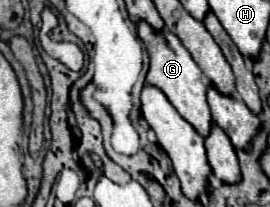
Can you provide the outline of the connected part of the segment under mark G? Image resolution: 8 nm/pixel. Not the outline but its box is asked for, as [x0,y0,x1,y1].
[136,21,212,137]

